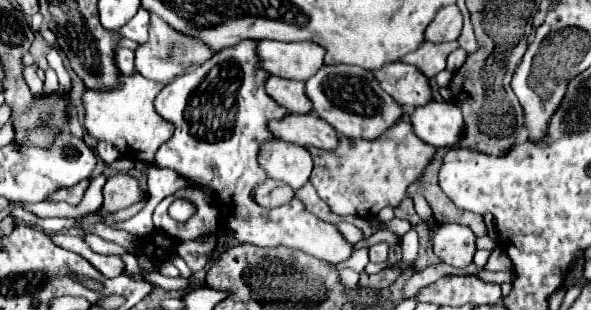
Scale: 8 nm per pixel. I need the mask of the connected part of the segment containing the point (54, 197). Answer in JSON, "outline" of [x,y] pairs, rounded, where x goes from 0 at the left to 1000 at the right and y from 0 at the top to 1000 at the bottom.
{"outline":[[[137,584],[124,603],[107,603],[107,610],[96,610],[93,623],[86,623],[80,642],[83,648],[110,648],[117,661],[130,661],[137,642],[140,642],[140,623],[144,610],[151,603],[151,584]]]}

